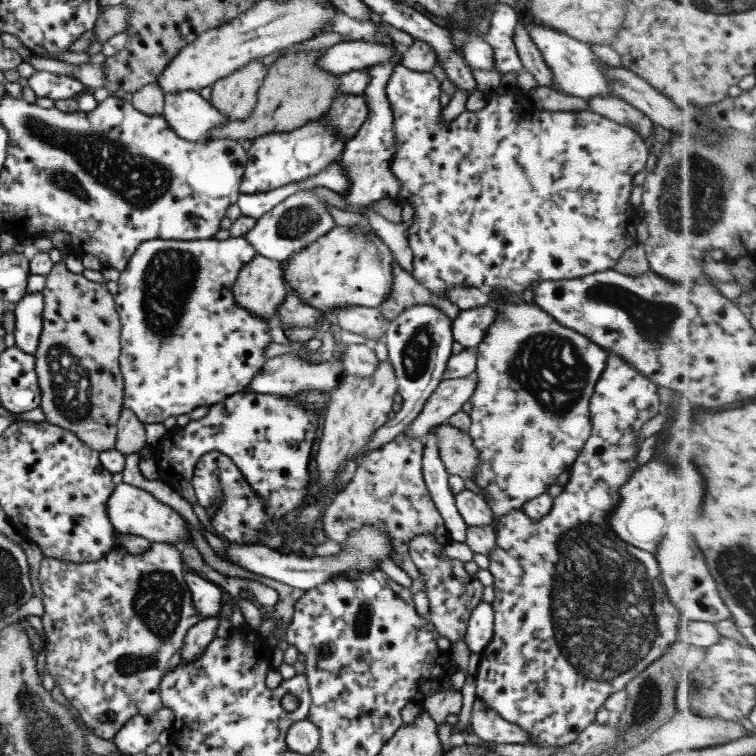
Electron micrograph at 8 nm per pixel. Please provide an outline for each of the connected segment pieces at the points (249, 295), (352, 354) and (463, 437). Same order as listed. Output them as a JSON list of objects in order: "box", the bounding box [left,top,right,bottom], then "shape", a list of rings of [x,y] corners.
[{"box":[232,254,286,321],"shape":[[[259,254],[241,266],[232,286],[236,306],[265,321],[275,318],[286,290],[281,264]]]},{"box":[339,344,379,378],"shape":[[[348,344],[339,348],[341,351],[341,363],[346,375],[365,378],[371,376],[379,364],[370,344]]]},{"box":[435,422,479,480],"shape":[[[444,422],[435,428],[435,435],[437,435],[435,439],[437,439],[438,442],[439,459],[443,462],[447,473],[460,476],[462,480],[472,480],[475,475],[475,468],[477,468],[477,464],[479,464],[479,454],[473,447],[473,441],[471,441],[469,433],[459,431],[459,429],[447,425]]]}]

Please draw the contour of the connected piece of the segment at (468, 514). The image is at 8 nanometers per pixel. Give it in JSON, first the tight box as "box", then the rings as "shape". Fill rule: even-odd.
{"box":[454,489,493,526],"shape":[[[468,489],[454,495],[454,503],[458,513],[467,526],[487,526],[493,522],[493,511],[487,501]]]}

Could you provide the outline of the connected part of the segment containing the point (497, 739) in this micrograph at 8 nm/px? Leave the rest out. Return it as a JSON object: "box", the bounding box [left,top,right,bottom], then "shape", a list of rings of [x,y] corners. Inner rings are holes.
{"box":[471,698,530,744],"shape":[[[475,698],[471,708],[471,730],[482,741],[497,744],[530,744],[529,733],[502,720],[481,699]]]}

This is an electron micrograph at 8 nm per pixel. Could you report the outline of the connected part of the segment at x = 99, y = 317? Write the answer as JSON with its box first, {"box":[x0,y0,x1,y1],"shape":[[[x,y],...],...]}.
{"box":[32,260,123,454],"shape":[[[62,260],[52,264],[40,292],[43,296],[42,329],[32,356],[40,390],[39,408],[44,420],[73,433],[89,450],[98,454],[114,449],[123,386],[118,364],[121,323],[114,308],[113,295],[107,291],[104,282],[91,282],[81,272],[67,270]]]}

